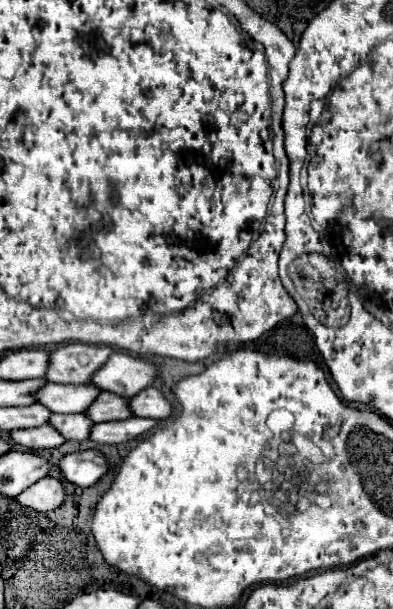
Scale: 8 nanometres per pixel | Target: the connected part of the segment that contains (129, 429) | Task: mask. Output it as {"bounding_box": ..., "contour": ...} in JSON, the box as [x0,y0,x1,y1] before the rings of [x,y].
{"bounding_box":[90,418,158,444],"contour":[[[126,418],[116,422],[102,422],[94,424],[90,432],[90,440],[98,444],[122,444],[132,438],[138,438],[140,434],[154,428],[158,422],[152,418]]]}

